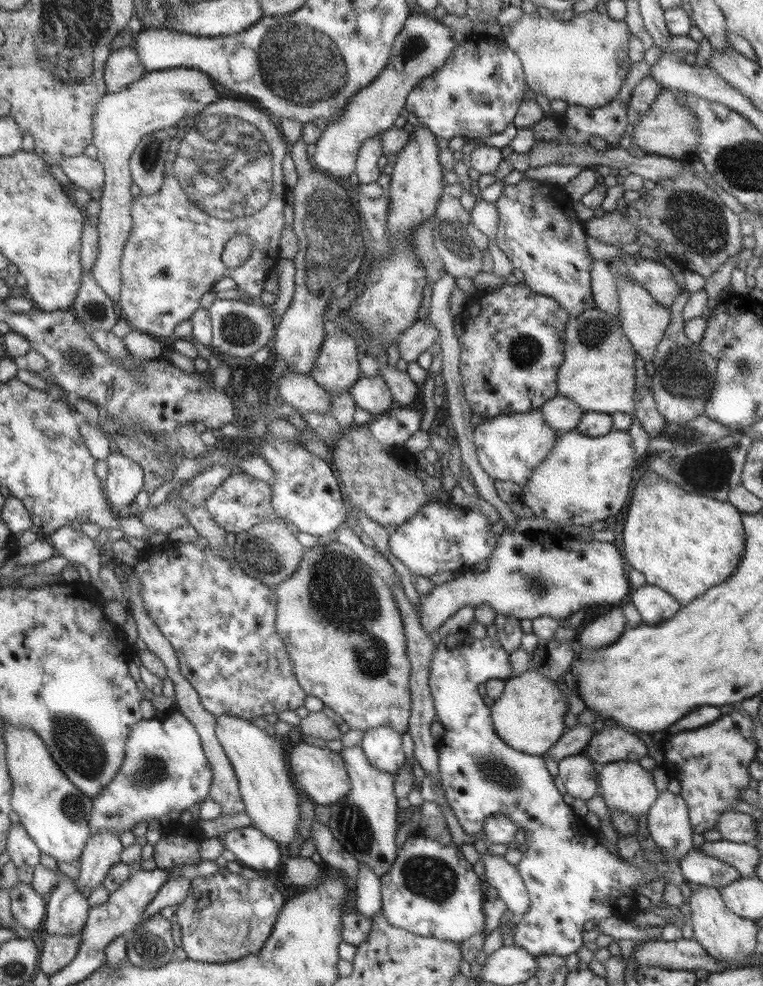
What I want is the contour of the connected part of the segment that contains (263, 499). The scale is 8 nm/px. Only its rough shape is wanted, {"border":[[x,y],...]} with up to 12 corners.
{"border":[[235,471],[206,510],[226,533],[276,521],[271,486]]}

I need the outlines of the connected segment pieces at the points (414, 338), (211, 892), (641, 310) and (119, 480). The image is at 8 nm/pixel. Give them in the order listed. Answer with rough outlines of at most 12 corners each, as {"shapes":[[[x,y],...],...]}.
{"shapes":[[[430,319],[417,321],[399,336],[402,360],[414,362],[439,340]],[[226,867],[175,915],[188,959],[258,955],[284,903]],[[615,274],[618,317],[642,360],[653,362],[671,309]],[[113,449],[105,496],[117,513],[144,487],[144,472]]]}

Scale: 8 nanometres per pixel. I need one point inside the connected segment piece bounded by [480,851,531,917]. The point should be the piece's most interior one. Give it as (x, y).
(504, 877)

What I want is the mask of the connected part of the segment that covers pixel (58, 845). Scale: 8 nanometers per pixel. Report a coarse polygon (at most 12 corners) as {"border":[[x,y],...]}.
{"border":[[1,721],[11,807],[42,854],[80,865],[93,799],[34,730]]}

